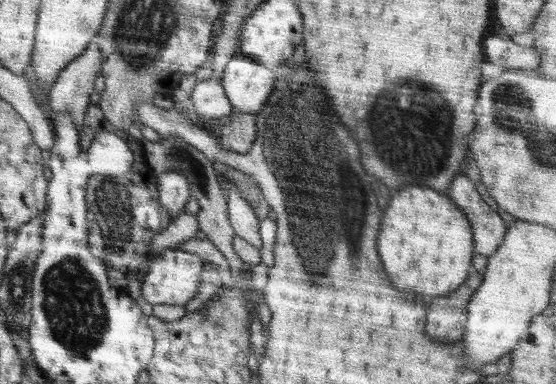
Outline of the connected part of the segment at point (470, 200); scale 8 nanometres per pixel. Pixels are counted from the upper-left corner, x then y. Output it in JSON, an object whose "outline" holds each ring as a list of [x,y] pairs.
{"outline":[[[459,174],[448,189],[452,202],[463,210],[472,227],[474,253],[490,256],[503,241],[507,227],[501,216],[479,194],[471,179]]]}

